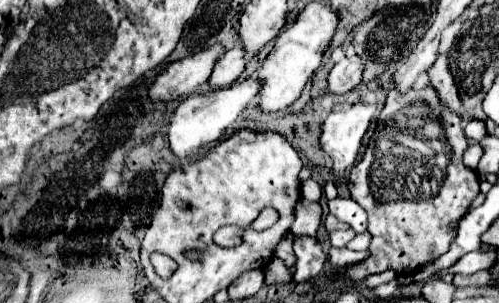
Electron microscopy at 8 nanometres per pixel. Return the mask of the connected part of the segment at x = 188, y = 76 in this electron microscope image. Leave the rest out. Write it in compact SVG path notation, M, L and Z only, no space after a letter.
M213 43L189 57L171 63L151 85L149 97L167 103L181 95L193 93L199 85L209 81L221 53L225 53L225 47L221 43Z

